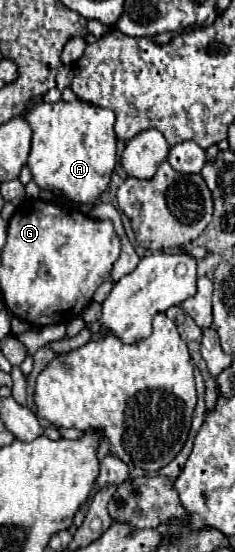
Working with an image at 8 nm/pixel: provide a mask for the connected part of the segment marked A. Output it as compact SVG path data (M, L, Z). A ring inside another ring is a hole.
M80 99L72 103L36 101L26 113L26 121L34 133L28 157L28 167L34 183L40 189L62 193L70 201L96 205L100 201L100 195L110 187L112 171L116 167L114 113Z

